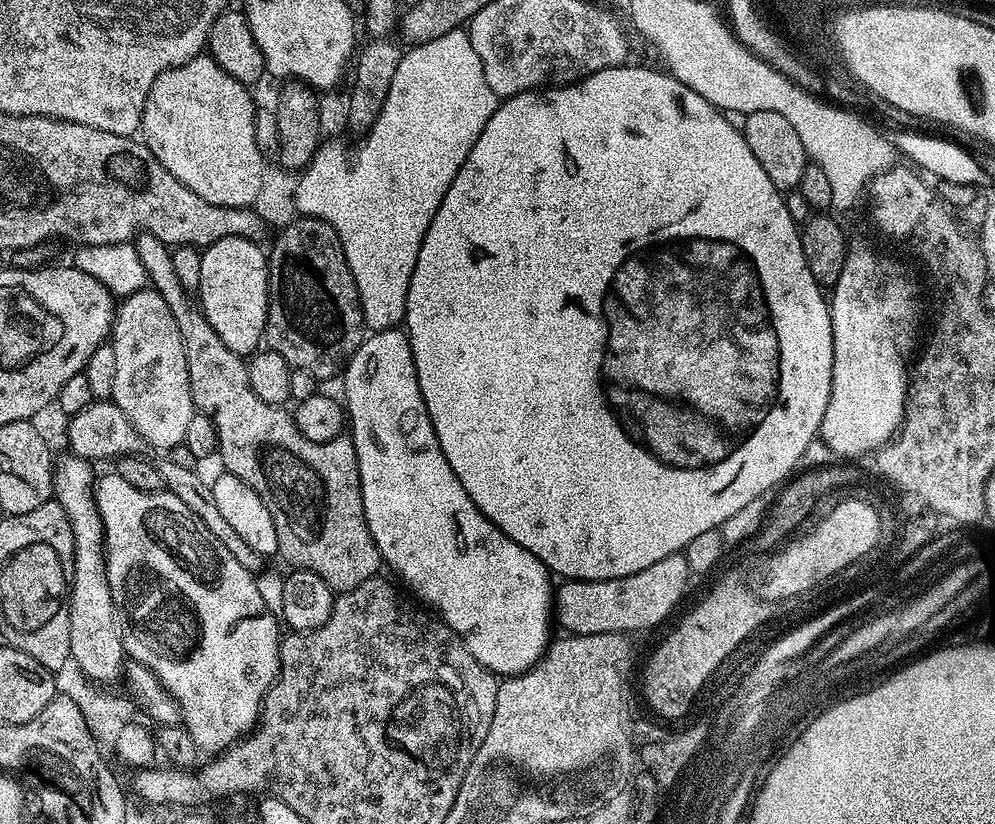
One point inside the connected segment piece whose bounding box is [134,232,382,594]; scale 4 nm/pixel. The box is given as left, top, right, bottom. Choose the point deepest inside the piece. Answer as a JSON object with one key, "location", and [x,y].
{"location":[312,490]}

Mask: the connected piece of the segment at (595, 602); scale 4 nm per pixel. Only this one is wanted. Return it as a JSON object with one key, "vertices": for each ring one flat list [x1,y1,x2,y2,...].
{"vertices":[[675,552,654,566,646,566,646,570,638,570,638,574,630,574,613,580,564,580,554,592,554,616,560,619,565,633,574,636,589,636,590,634,606,634,607,632,647,632,661,627,660,623,675,610,688,588,688,563,683,554]]}

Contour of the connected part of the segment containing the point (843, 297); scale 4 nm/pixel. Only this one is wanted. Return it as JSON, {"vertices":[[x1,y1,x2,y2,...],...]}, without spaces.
{"vertices":[[853,247,849,251,842,274,831,292,834,366,830,402,822,418,819,439,824,440,825,446,836,455,834,457,854,458,850,456,875,453,877,448,887,444,900,431,904,403,908,401,910,365,917,351,916,331,920,328,920,312,916,309,916,284,904,273,903,266,896,260,879,260,868,248]]}

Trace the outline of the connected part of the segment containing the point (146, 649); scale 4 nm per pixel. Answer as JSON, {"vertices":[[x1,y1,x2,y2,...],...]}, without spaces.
{"vertices":[[109,474,95,481,94,495,98,514,104,523,104,555,108,557,108,581,110,582,110,594,114,598,116,607,116,619,120,622,120,637,124,643,124,651,129,661,135,662,141,668,148,668,156,675,158,682,169,694,176,699,180,708,183,727,187,728,190,738,201,749,216,748,223,750,230,744,236,743,242,736,248,735,256,727,260,718,260,704,264,695,275,682,280,669,280,641,282,639,281,625,274,613,267,609,258,592,257,577,248,572,245,566,234,558,233,554,206,530,206,526,192,513,190,506,182,502,174,493,167,490,159,492,143,492,134,490,130,482,125,482,121,476]]}

